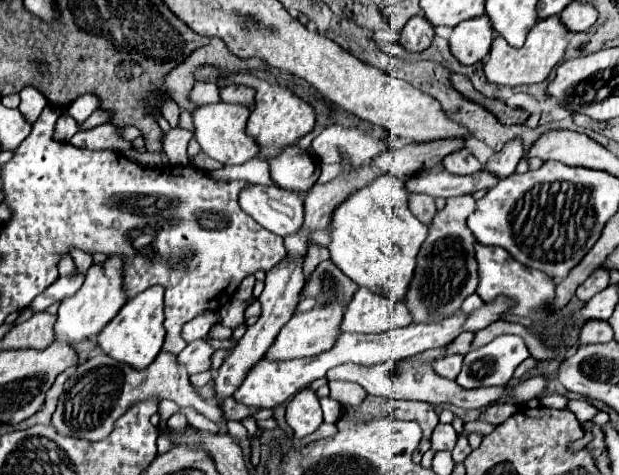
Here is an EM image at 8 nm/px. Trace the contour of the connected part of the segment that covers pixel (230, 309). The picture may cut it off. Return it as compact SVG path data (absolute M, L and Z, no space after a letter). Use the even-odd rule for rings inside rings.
M231 299L229 303L225 303L225 307L219 309L221 323L223 323L225 327L231 327L231 329L237 327L237 325L241 325L241 323L245 321L243 311L245 311L247 303L249 303L249 301L237 301L237 299Z

